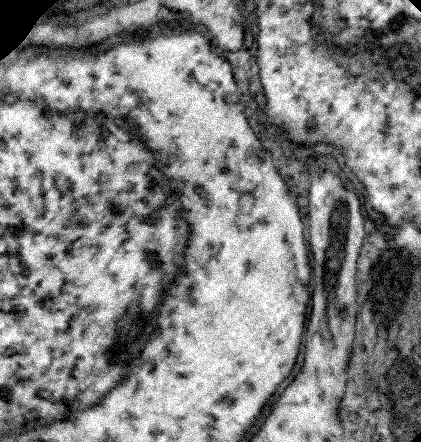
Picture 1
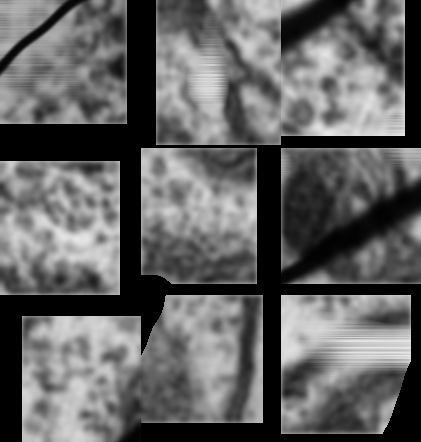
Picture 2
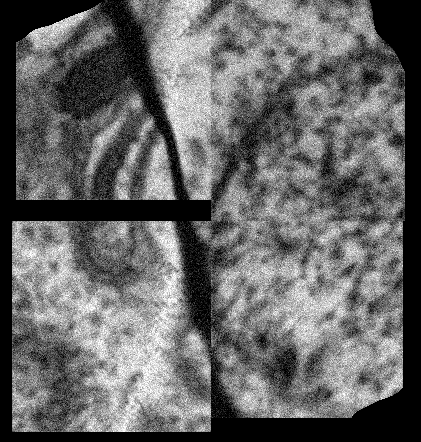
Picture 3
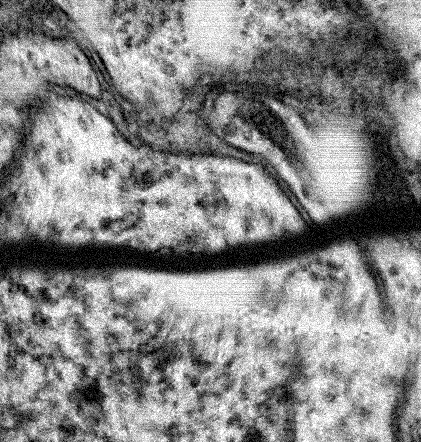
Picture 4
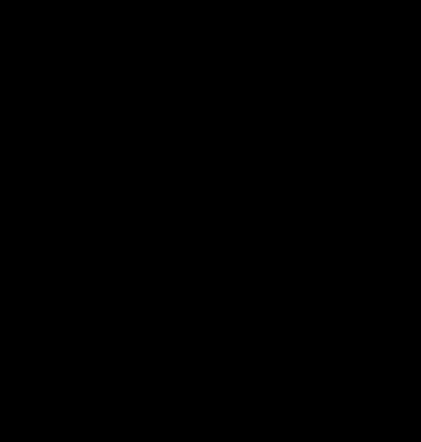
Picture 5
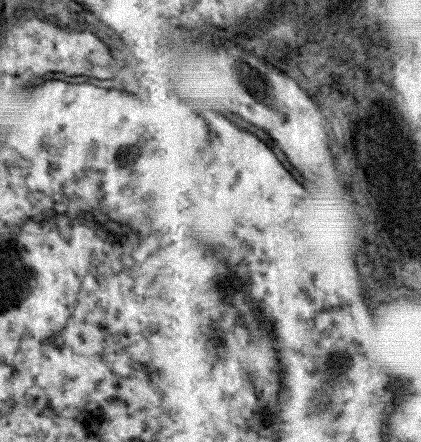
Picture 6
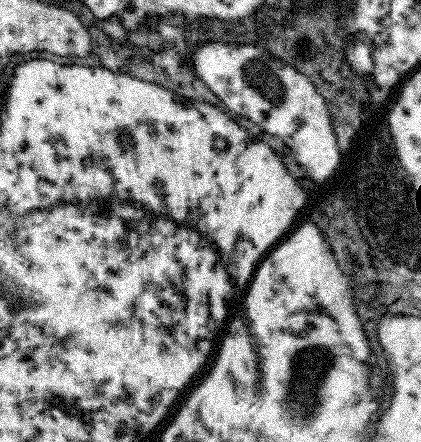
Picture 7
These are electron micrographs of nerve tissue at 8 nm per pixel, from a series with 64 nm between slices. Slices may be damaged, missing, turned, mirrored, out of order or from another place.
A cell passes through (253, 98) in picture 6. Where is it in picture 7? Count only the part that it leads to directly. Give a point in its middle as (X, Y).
(252, 82)

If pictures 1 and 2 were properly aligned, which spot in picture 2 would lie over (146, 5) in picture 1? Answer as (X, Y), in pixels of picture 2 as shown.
(317, 389)

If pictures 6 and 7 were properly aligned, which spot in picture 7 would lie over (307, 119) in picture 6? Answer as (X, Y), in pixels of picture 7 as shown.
(325, 126)

